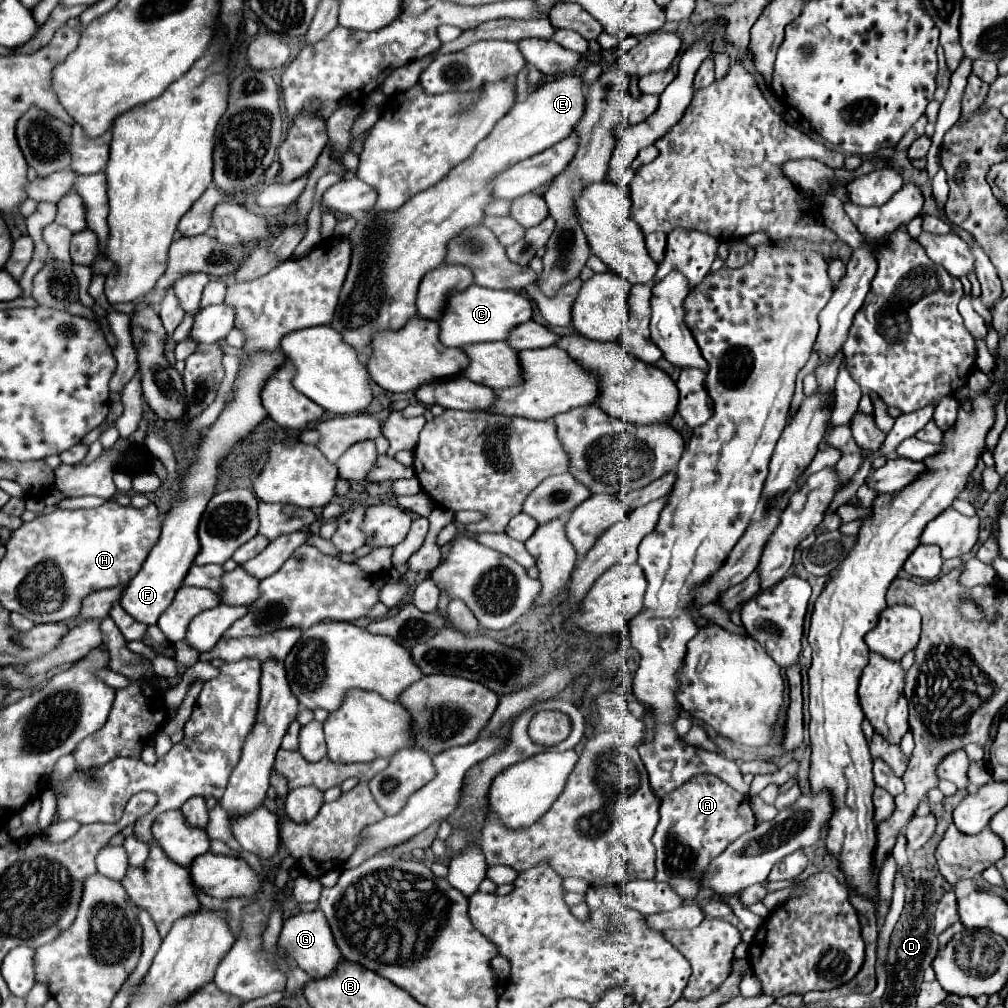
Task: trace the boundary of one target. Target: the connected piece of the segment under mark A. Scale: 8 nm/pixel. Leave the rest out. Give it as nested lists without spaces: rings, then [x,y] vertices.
[[[699,774],[681,784],[661,802],[661,820],[653,834],[653,846],[657,848],[657,876],[677,888],[683,896],[695,898],[697,884],[705,872],[705,864],[733,840],[755,828],[755,814],[749,806],[749,798],[741,796],[729,784],[713,774]]]

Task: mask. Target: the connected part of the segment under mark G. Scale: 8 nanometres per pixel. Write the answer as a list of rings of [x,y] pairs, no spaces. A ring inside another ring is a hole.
[[[321,910],[313,912],[299,912],[287,920],[283,920],[283,930],[279,934],[277,946],[285,948],[285,954],[295,960],[295,964],[305,970],[311,978],[323,978],[333,972],[333,968],[341,962],[341,952],[337,952],[337,946],[331,936],[331,928],[325,920],[325,914]]]

